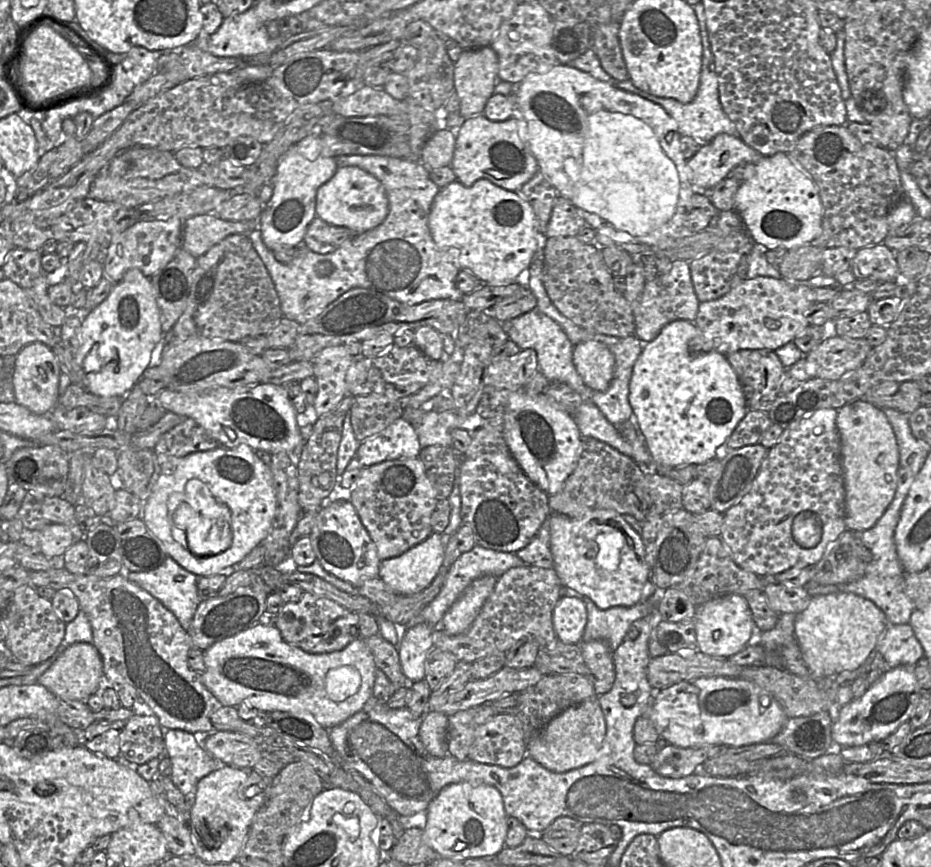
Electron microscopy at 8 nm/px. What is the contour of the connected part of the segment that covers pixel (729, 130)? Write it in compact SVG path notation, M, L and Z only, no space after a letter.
M702 1L693 6L694 12L698 19L700 35L702 41L702 69L700 84L695 98L689 103L682 103L672 98L657 97L636 88L631 80L616 81L616 88L639 95L660 105L678 124L678 131L681 135L691 136L701 143L711 141L716 135L726 133L733 136L739 136L735 124L729 119L724 112L719 99L718 76L715 71L715 61L711 51L708 31L706 27L705 9Z

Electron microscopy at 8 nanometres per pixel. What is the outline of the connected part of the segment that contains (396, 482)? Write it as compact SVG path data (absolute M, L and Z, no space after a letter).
M419 458L384 461L364 467L355 485L348 491L350 502L373 540L381 561L400 556L433 533L431 516L437 503L437 495L427 478L424 464Z

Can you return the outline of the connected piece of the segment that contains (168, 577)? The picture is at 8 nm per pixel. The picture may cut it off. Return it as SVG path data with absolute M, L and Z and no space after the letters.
M167 556L165 561L156 569L149 572L130 572L123 565L123 575L134 584L138 585L153 597L158 599L170 610L183 629L189 630L194 614L200 605L197 581L198 577L181 567L172 557Z

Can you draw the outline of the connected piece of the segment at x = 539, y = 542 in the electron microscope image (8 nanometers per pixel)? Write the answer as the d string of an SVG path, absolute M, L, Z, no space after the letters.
M547 518L530 543L516 552L517 556L528 565L544 569L554 568L550 549L550 519Z

